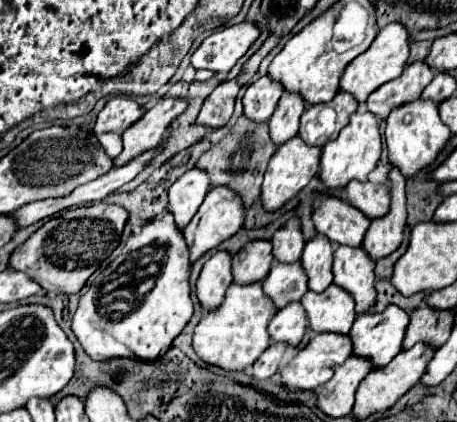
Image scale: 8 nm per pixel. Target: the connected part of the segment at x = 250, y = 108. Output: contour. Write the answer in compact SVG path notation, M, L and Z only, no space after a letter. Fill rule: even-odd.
M267 76L255 80L243 96L243 114L251 122L257 122L257 124L267 122L273 116L281 94L283 94L283 88L273 84Z

